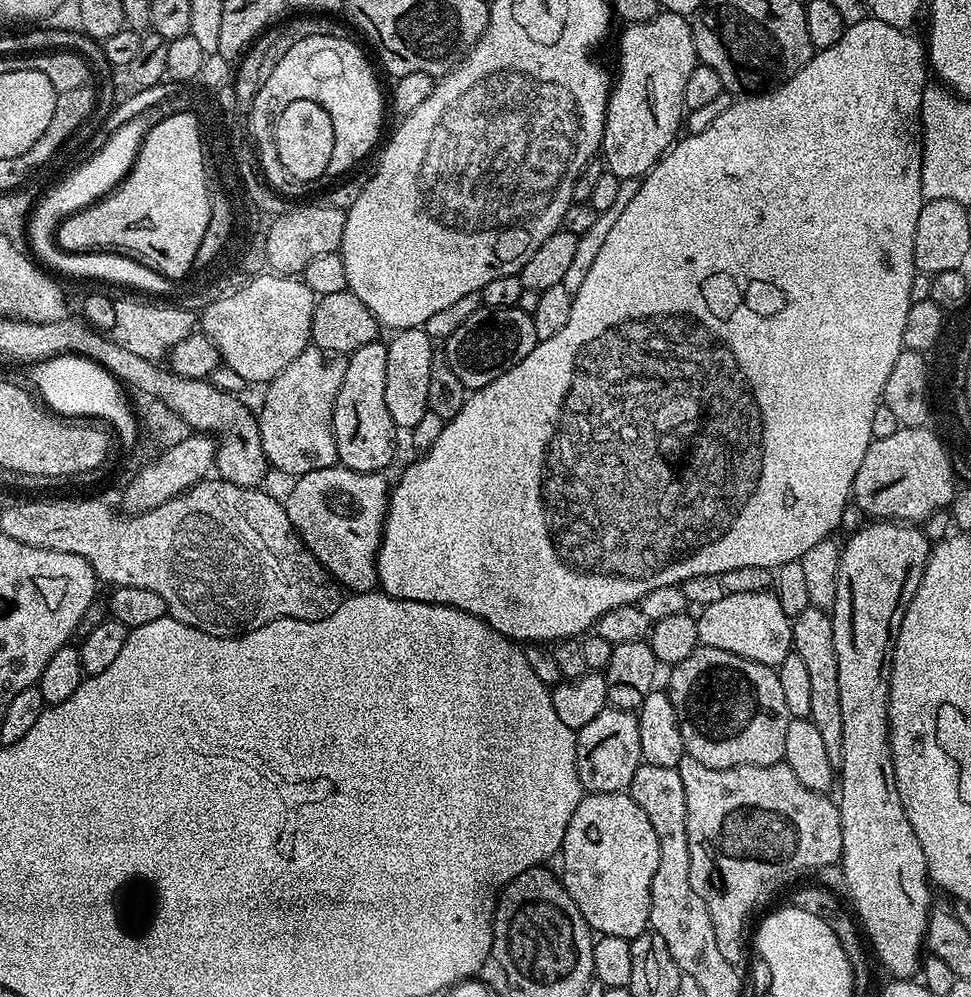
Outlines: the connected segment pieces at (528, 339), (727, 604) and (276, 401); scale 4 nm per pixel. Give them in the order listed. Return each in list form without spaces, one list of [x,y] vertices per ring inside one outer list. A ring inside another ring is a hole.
[[[481,306],[450,334],[450,338],[443,345],[443,359],[448,361],[450,370],[458,374],[458,382],[464,384],[465,389],[475,390],[484,388],[494,378],[498,378],[506,370],[518,366],[530,350],[534,350],[537,343],[534,322],[531,312],[523,312],[521,308],[486,308]]]
[[[775,591],[754,594],[725,594],[716,602],[701,607],[696,616],[698,638],[703,646],[730,650],[768,668],[776,668],[792,652],[792,620],[782,610]]]
[[[309,346],[282,370],[282,374],[268,381],[263,389],[264,405],[258,408],[258,419],[262,450],[273,469],[295,478],[337,463],[332,415],[347,365],[347,355]]]

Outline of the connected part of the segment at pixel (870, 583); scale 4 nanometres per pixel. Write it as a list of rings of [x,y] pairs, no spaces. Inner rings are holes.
[[[880,518],[866,524],[857,527],[849,535],[853,536],[843,541],[840,548],[837,593],[830,609],[834,654],[838,654],[838,702],[842,706],[842,750],[838,761],[838,803],[842,822],[839,863],[844,864],[844,884],[852,899],[851,907],[854,912],[856,907],[855,915],[874,956],[876,951],[877,958],[893,972],[893,977],[912,978],[922,963],[922,949],[926,944],[928,918],[933,905],[932,896],[928,893],[930,877],[926,854],[922,854],[918,834],[914,834],[914,826],[910,826],[910,818],[906,818],[906,810],[902,810],[902,798],[894,778],[892,743],[888,737],[888,695],[896,635],[910,606],[910,598],[914,598],[918,582],[922,582],[930,541],[919,527],[908,522]]]

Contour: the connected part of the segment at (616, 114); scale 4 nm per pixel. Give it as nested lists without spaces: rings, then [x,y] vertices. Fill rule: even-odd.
[[[661,10],[654,18],[629,24],[623,30],[625,32],[620,36],[620,73],[617,76],[615,73],[614,83],[608,93],[602,145],[603,167],[613,172],[620,181],[640,180],[647,176],[664,157],[664,153],[676,143],[686,120],[686,82],[690,78],[690,70],[694,70],[698,63],[689,17]]]

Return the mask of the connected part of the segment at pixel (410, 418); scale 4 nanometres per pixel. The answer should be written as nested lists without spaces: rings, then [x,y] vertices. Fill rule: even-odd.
[[[423,327],[402,328],[395,333],[393,340],[387,341],[388,353],[386,354],[386,410],[390,410],[390,418],[396,423],[397,429],[411,430],[418,426],[422,414],[428,410],[430,398],[430,366],[434,359],[434,342],[426,335]]]

